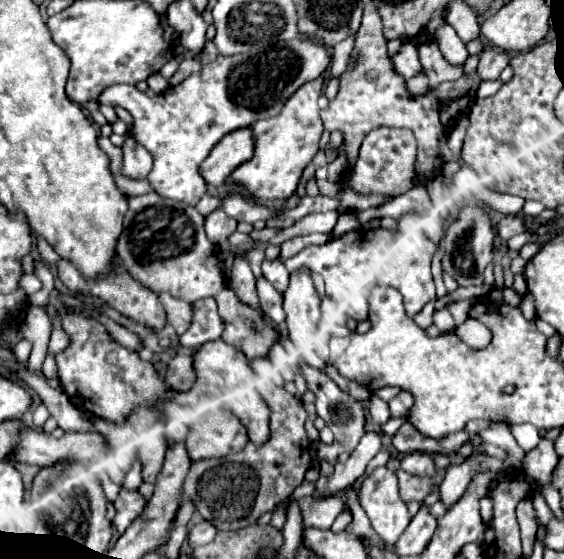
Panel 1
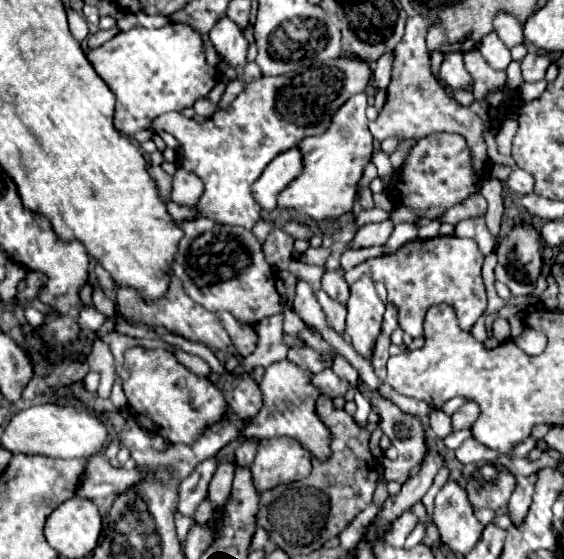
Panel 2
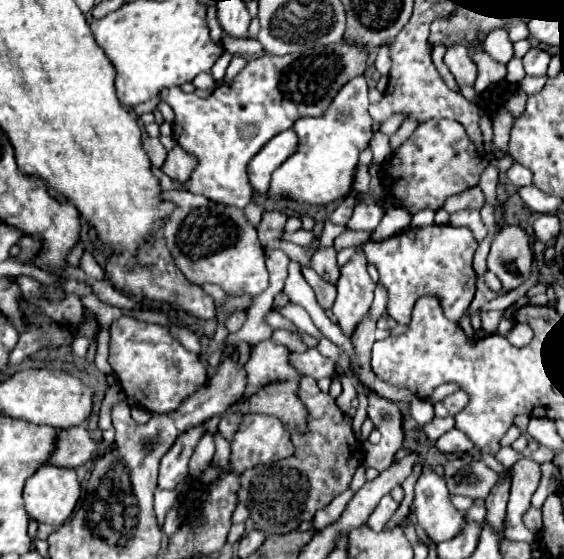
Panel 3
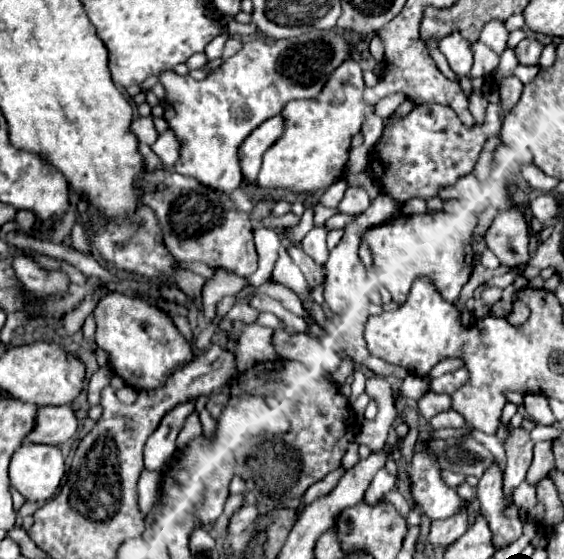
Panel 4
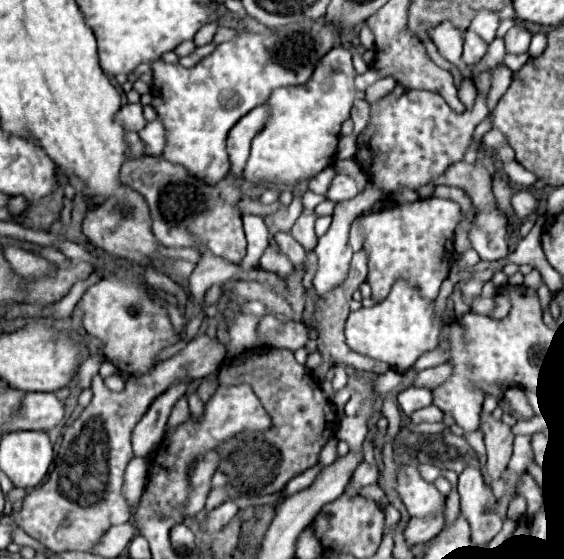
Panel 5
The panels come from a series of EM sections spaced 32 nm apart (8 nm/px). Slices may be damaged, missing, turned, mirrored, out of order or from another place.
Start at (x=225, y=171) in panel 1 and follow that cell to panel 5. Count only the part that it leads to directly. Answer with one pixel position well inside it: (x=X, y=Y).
(x=238, y=142)

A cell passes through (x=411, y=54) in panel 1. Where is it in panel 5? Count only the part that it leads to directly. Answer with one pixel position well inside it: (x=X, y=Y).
(x=450, y=39)

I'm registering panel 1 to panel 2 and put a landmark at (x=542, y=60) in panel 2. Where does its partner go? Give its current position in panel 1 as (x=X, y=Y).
(x=498, y=60)

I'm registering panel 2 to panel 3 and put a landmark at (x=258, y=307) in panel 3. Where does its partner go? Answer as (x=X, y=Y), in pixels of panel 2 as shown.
(x=269, y=329)

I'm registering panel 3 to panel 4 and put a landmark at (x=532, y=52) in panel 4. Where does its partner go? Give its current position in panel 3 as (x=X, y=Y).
(x=538, y=64)

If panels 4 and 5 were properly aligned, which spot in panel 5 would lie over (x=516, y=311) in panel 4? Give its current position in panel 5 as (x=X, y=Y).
(x=497, y=306)

